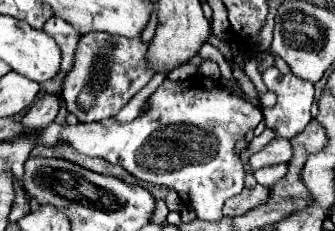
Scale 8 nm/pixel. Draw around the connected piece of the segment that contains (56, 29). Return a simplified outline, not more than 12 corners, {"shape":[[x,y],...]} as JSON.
{"shape":[[60,18],[46,20],[42,28],[62,52],[60,72],[72,66],[76,32]]}

